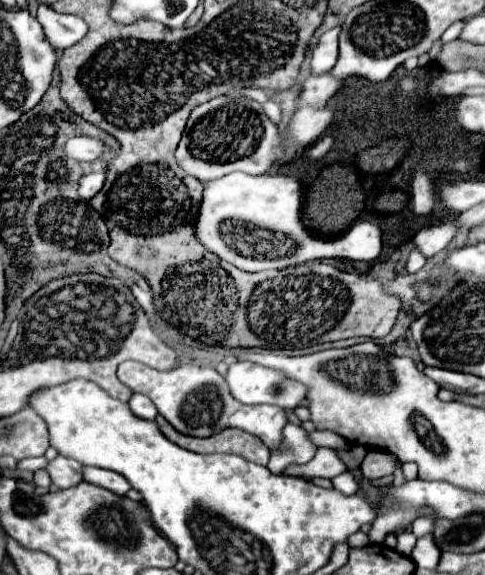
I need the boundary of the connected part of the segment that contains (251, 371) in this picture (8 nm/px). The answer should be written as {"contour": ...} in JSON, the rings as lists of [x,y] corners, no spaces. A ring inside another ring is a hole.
{"contour":[[[248,361],[232,363],[226,373],[226,381],[230,385],[232,397],[246,405],[268,403],[268,405],[278,405],[280,409],[294,409],[304,401],[304,395],[306,395],[306,387],[296,381],[290,381],[284,373],[256,365],[256,363],[248,363]]]}

